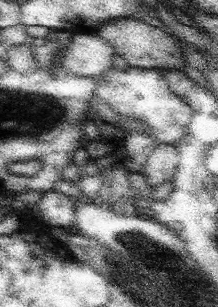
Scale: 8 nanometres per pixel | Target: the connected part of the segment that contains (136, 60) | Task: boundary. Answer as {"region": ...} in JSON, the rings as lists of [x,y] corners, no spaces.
{"region":[[[120,17],[108,21],[95,29],[99,37],[106,39],[118,55],[128,61],[131,67],[141,69],[179,69],[183,70],[185,54],[181,50],[178,39],[173,37],[168,30],[144,23],[133,17]]]}

